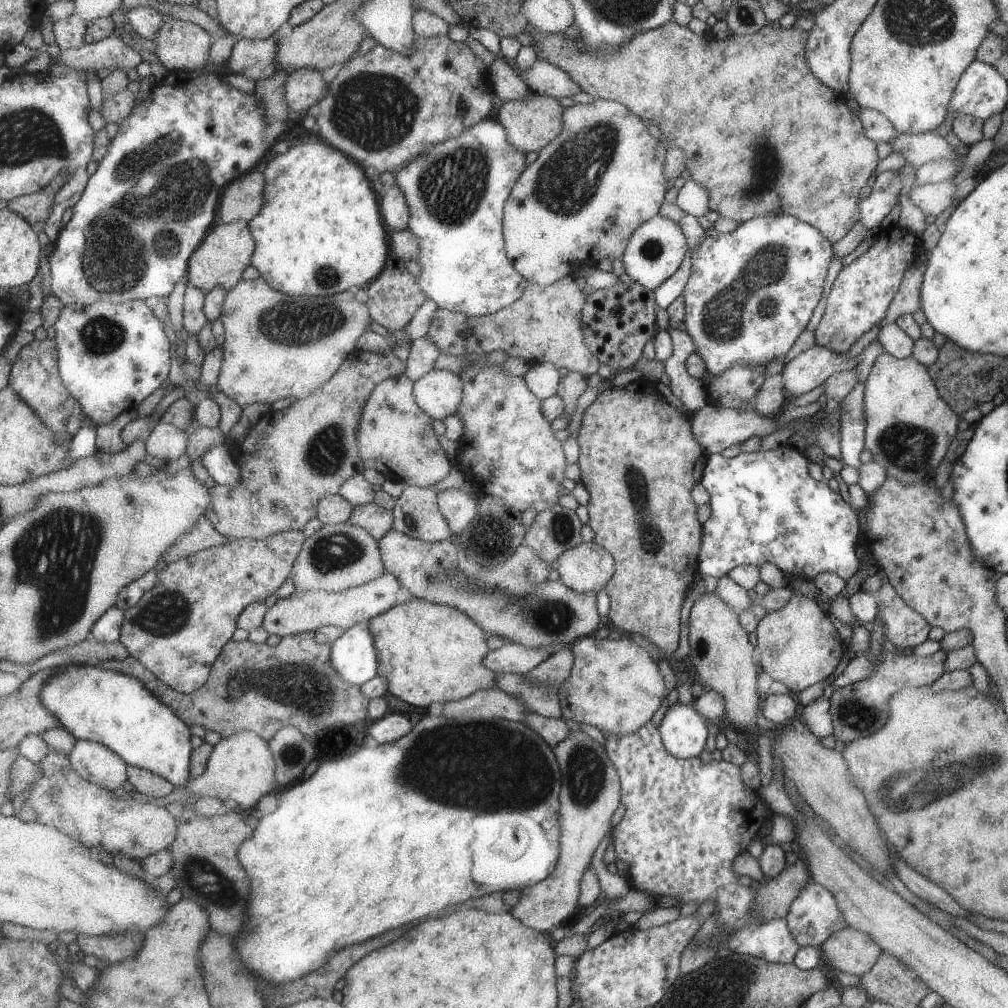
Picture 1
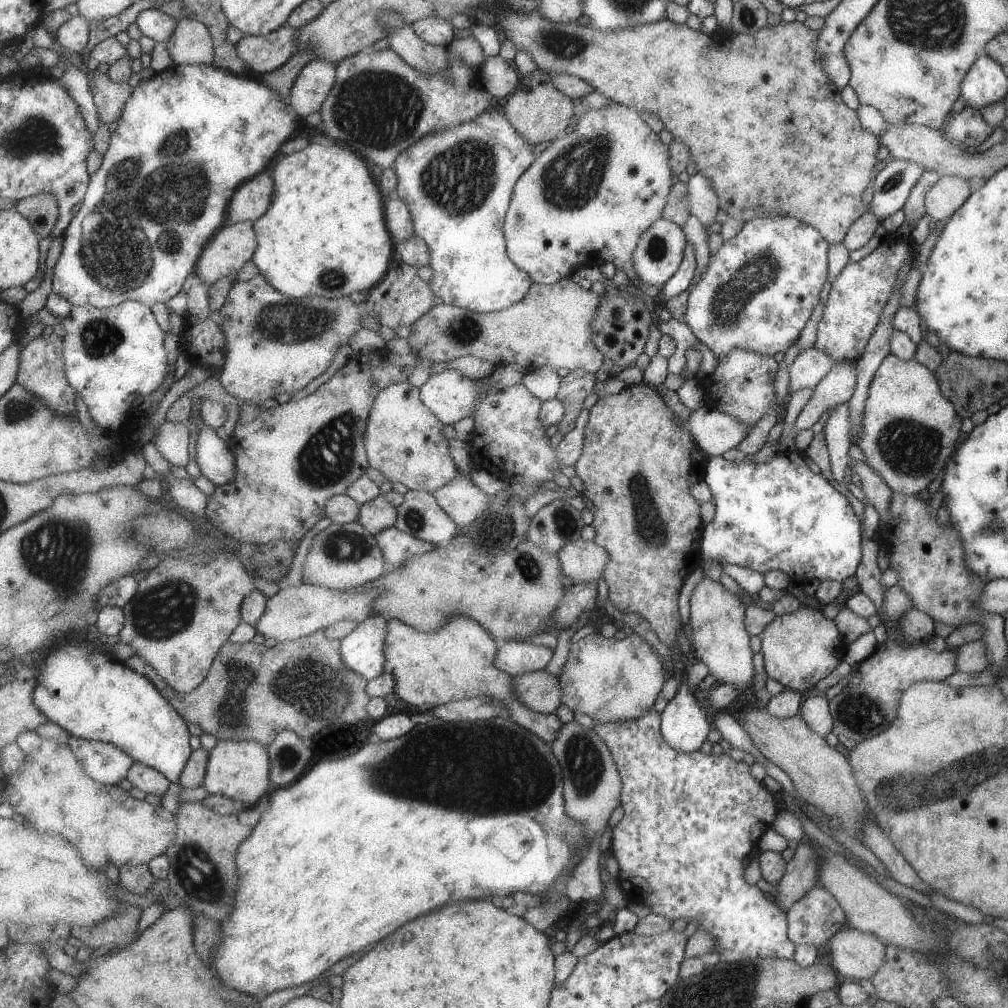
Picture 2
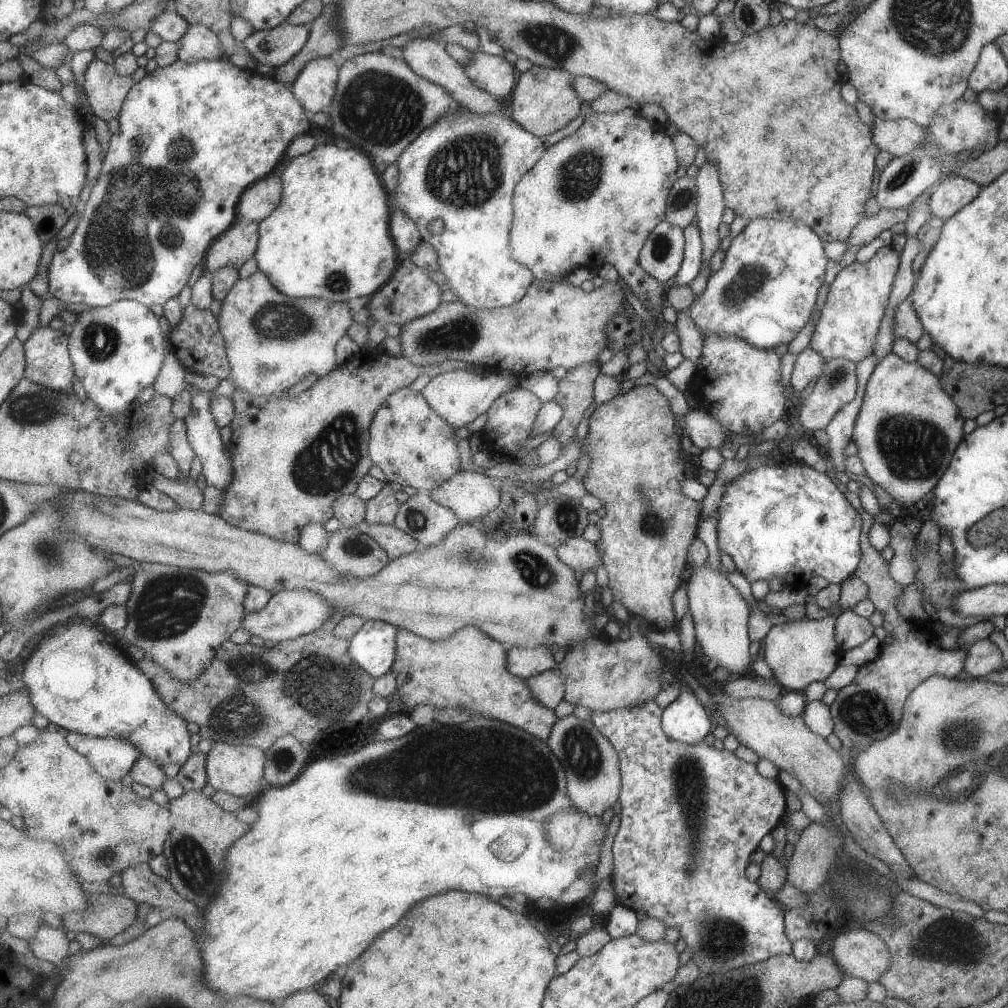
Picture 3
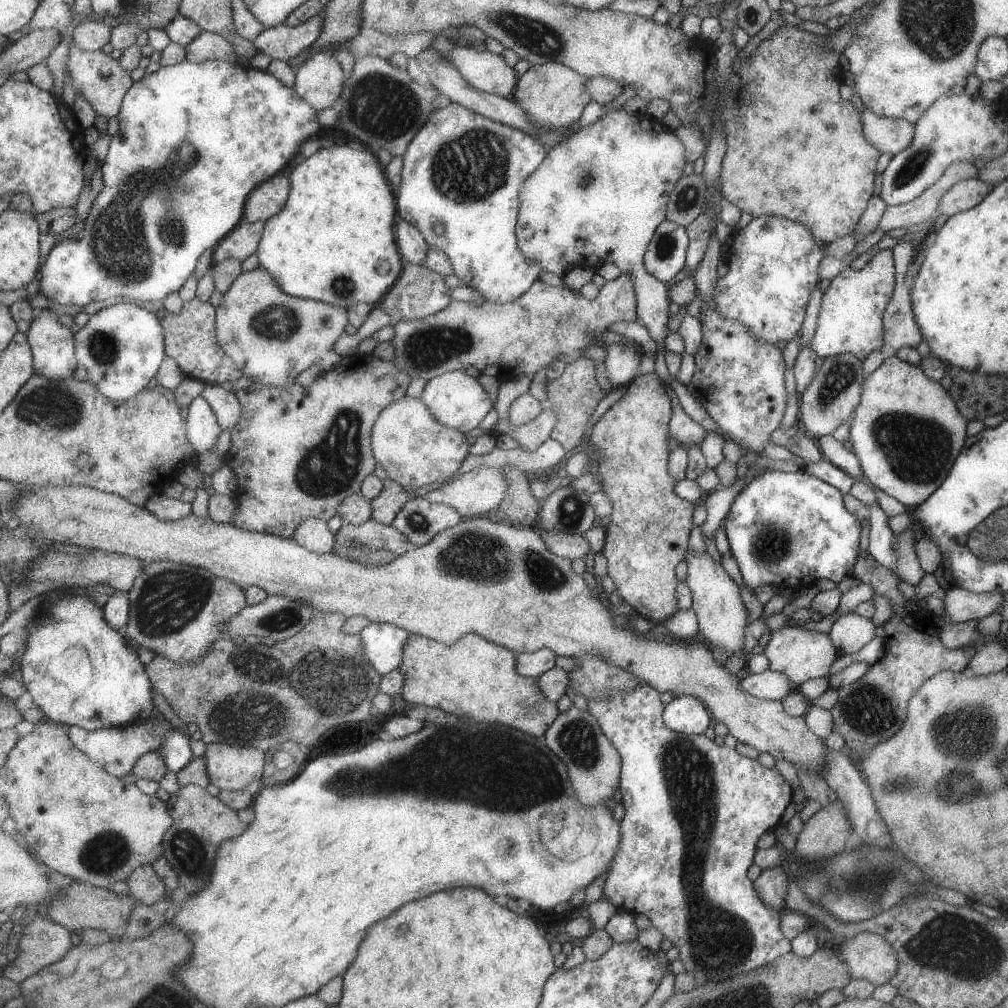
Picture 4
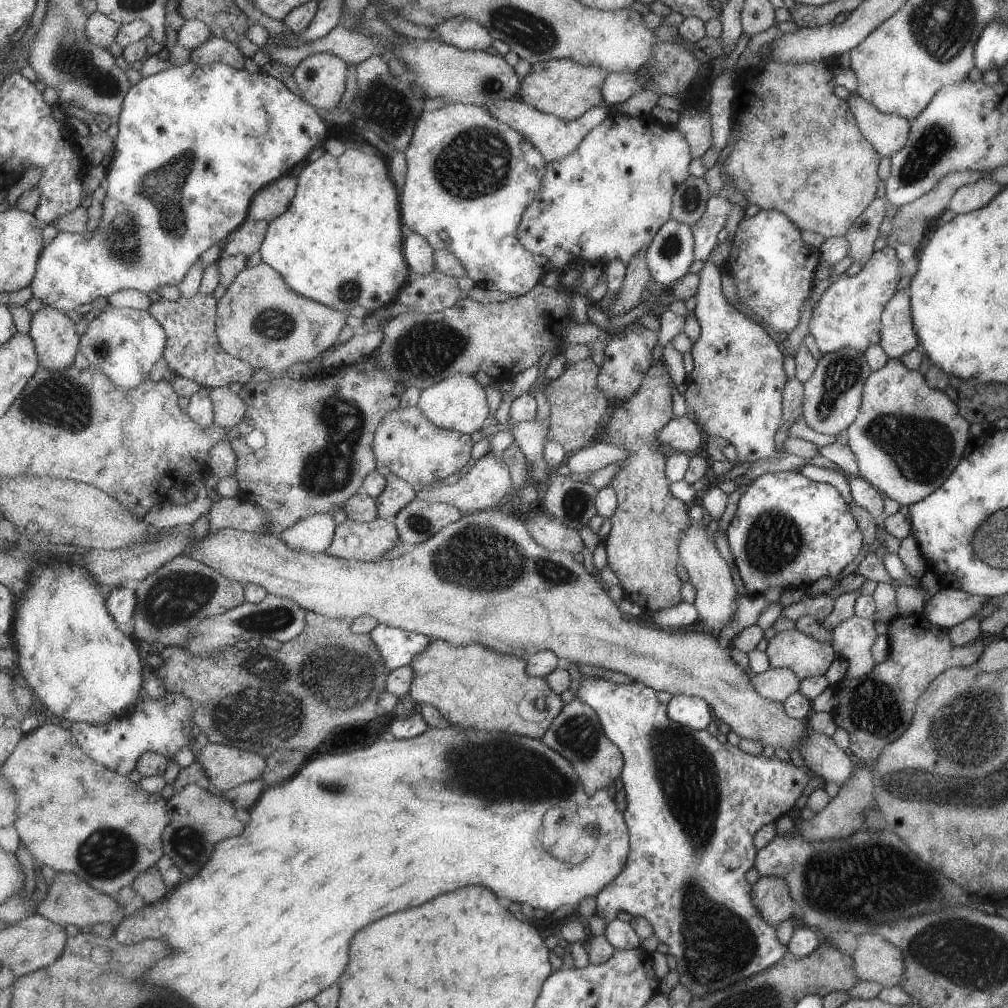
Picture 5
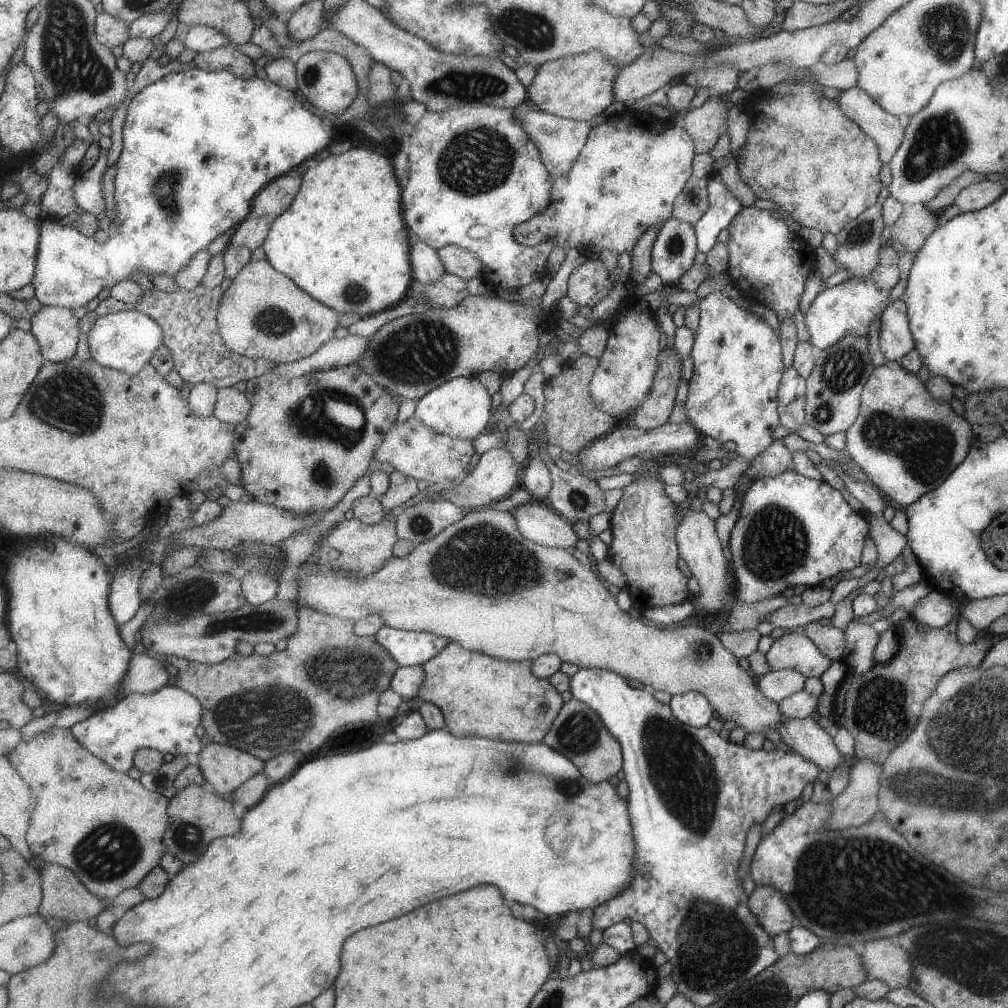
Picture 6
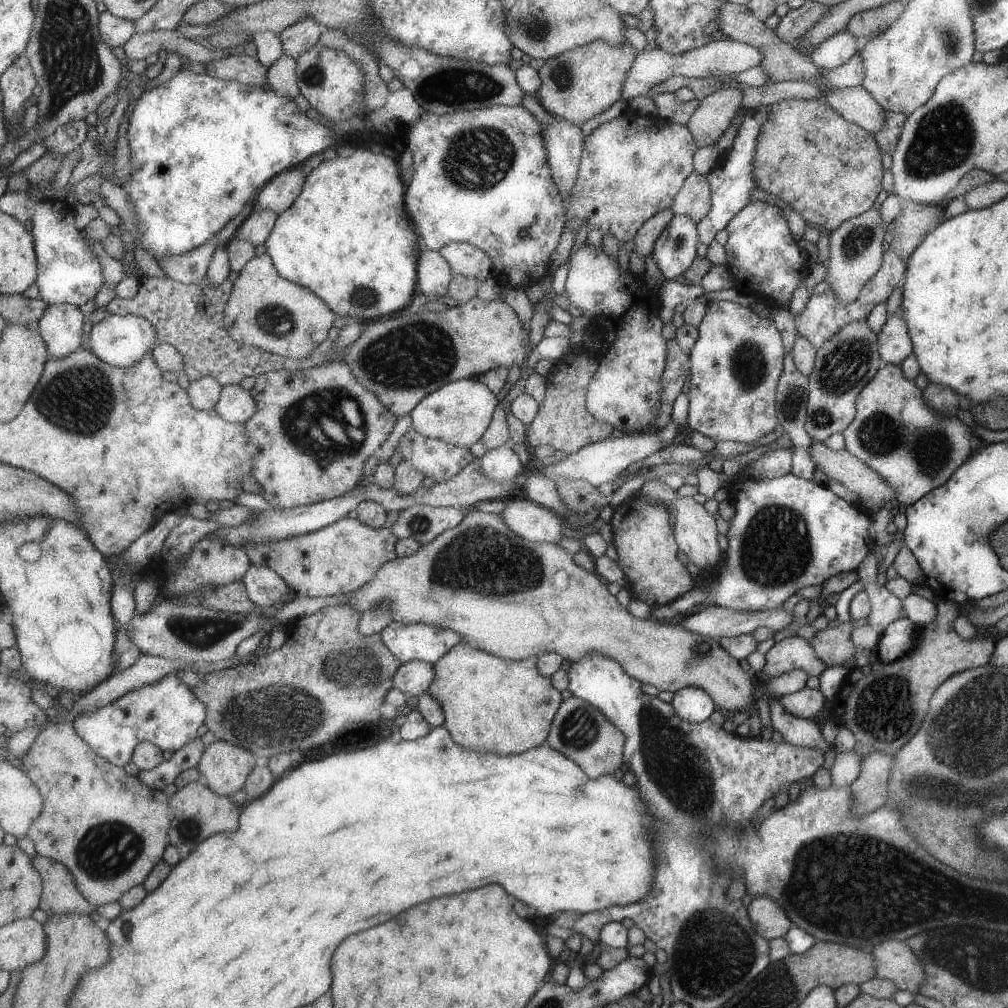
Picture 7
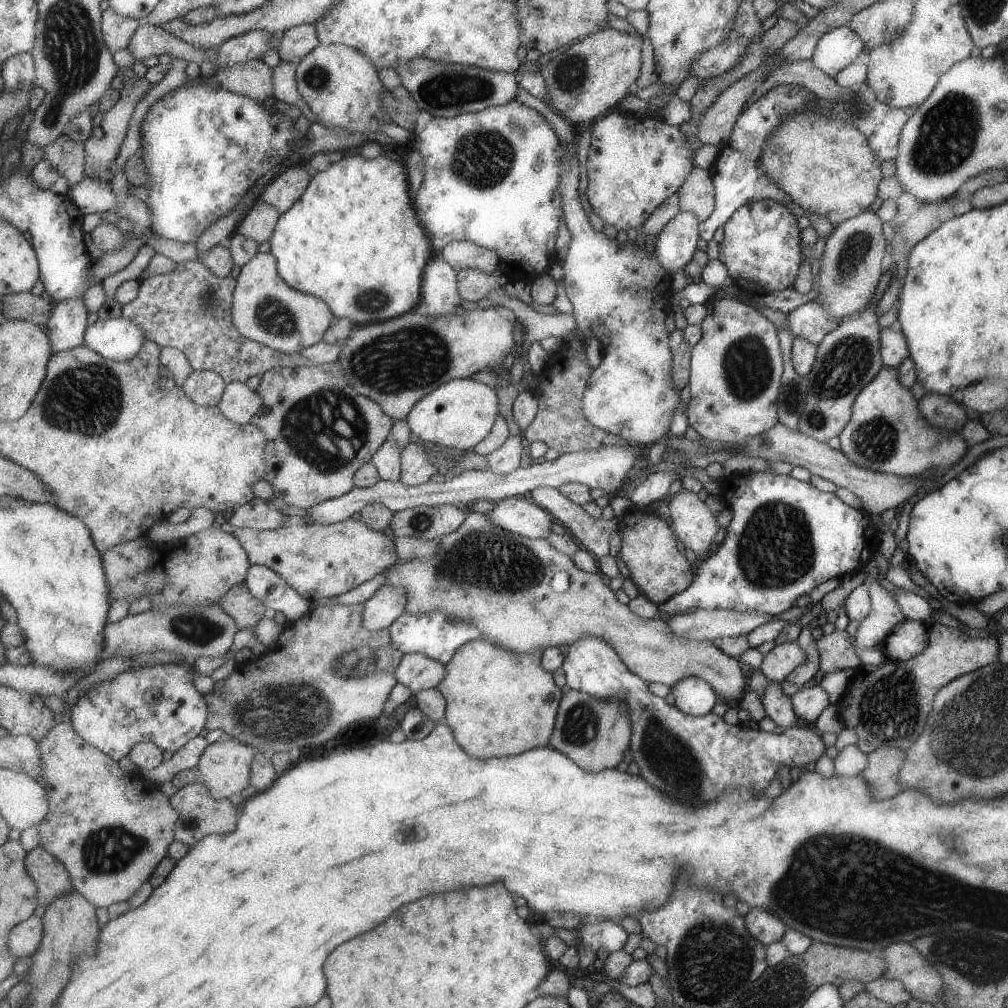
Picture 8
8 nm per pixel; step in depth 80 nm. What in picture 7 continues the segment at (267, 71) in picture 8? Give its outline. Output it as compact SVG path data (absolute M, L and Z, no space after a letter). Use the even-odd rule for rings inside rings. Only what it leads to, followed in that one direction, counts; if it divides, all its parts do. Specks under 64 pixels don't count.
M227 52L218 60L205 62L204 66L210 76L223 80L239 80L253 86L263 86L268 81L268 69L257 58L247 55Z

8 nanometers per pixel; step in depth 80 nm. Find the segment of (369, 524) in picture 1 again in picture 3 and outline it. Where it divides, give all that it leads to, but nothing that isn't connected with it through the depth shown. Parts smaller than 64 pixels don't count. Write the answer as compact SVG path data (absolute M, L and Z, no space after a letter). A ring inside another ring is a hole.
M385 483L383 490L374 499L368 500L368 515L365 521L371 524L393 525L403 504L397 498L397 490L392 483Z

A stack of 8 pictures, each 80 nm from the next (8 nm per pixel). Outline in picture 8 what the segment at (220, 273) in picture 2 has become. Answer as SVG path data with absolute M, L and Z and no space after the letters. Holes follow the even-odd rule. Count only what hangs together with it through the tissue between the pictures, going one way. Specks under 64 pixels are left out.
M261 198L244 214L234 233L256 240L259 244L271 240L282 213L269 203L262 203Z

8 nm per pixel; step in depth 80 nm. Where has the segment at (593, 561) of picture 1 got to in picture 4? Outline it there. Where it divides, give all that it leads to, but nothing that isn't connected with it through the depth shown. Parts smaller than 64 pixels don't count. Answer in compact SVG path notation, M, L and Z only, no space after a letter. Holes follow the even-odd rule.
M538 525L534 526L534 530L543 538L545 546L558 557L573 560L573 558L585 556L585 553L589 550L587 539L582 535L541 529Z

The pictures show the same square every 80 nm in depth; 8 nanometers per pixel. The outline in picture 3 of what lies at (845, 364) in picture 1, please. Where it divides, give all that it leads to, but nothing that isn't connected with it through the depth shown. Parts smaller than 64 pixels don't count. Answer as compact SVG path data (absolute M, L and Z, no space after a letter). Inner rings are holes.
M808 346L797 353L790 374L790 383L793 390L799 394L813 378L817 380L825 361L822 356L813 352L813 349Z

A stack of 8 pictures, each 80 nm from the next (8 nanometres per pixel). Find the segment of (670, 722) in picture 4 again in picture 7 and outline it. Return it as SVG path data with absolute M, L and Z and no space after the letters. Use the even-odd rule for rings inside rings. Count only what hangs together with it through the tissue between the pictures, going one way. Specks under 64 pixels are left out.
M685 686L677 690L670 704L677 717L691 724L699 724L707 720L716 711L716 706L708 693L693 686Z

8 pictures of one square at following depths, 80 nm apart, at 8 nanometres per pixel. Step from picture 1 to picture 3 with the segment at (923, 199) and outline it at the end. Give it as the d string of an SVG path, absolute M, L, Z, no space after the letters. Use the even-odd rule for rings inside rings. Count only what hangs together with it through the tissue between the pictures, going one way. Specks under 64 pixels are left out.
M955 175L945 177L935 185L935 190L928 198L931 217L948 219L969 204L981 189L982 187L972 180Z

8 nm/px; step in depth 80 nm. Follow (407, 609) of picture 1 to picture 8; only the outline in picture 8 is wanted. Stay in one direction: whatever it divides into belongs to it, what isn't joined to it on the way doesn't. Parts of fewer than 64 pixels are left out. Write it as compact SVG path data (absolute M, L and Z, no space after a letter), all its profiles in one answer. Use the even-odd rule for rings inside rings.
M481 638L479 640L468 642L456 652L456 655L445 666L447 667L447 676L444 681L439 684L438 688L448 700L447 707L447 720L449 726L455 733L457 742L472 756L477 759L488 759L493 757L510 757L513 755L520 755L529 749L535 747L547 747L549 737L551 736L554 720L556 717L556 710L560 701L561 691L552 679L552 673L547 672L540 665L541 649L533 649L531 651L525 651L524 653L518 653L517 651L508 649L507 647L495 644L489 639Z

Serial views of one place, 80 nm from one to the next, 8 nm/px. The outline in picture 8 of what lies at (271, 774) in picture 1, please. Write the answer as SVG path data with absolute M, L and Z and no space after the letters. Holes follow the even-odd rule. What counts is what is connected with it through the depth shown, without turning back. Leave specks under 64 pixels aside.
M223 736L207 747L197 767L202 774L203 782L216 799L237 799L239 793L249 786L252 764L257 752L254 746L229 736Z

